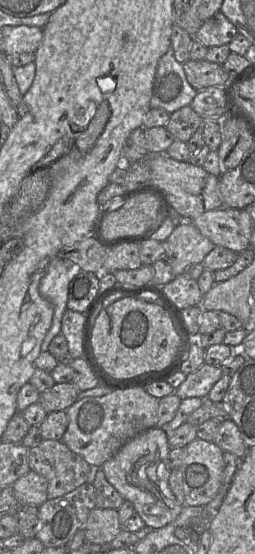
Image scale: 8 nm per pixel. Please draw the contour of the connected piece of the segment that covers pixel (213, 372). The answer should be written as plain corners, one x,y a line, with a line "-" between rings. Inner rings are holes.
204,363
196,371
186,375
186,379
176,388
175,394
180,399
189,397
208,398
209,391
222,375
220,366

